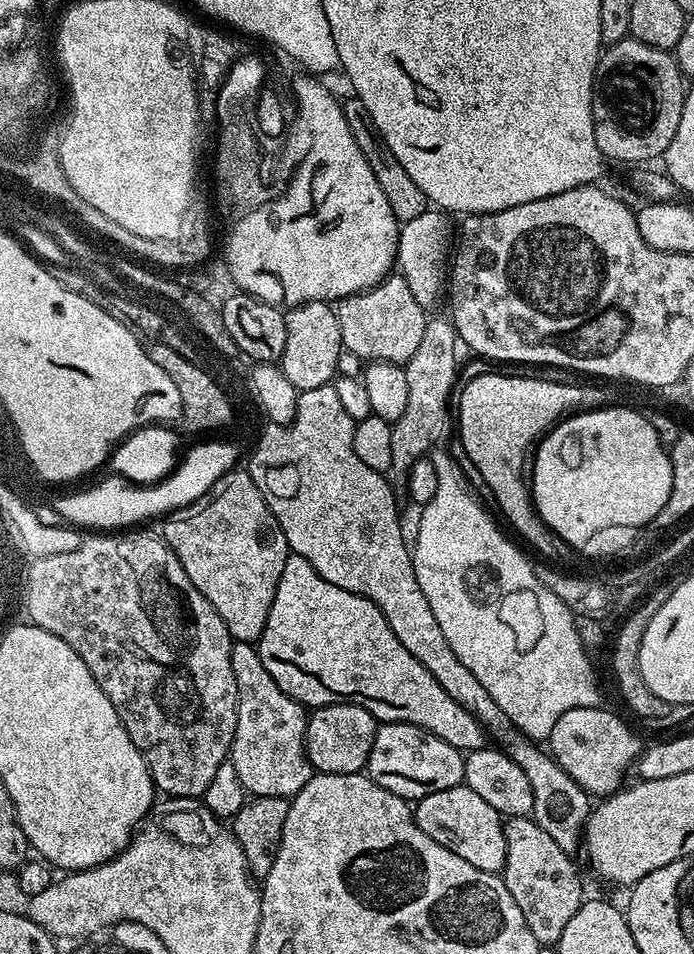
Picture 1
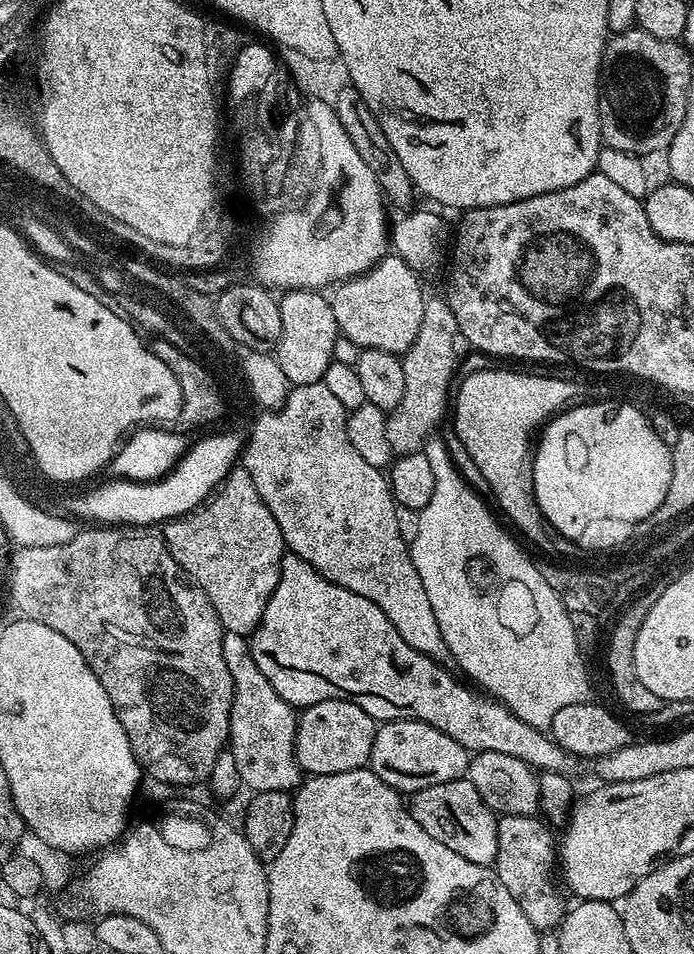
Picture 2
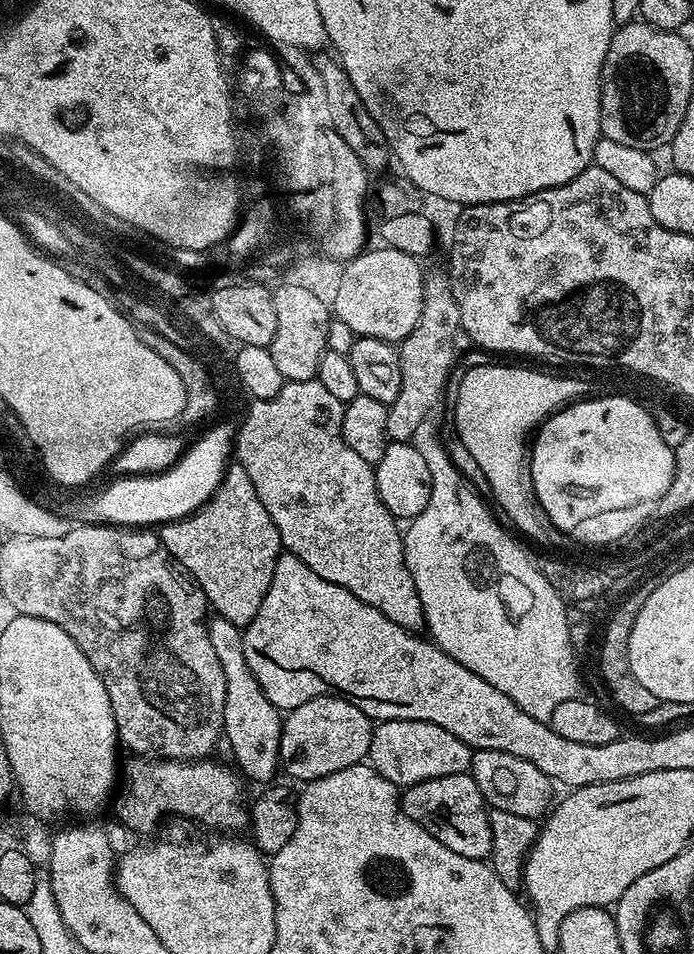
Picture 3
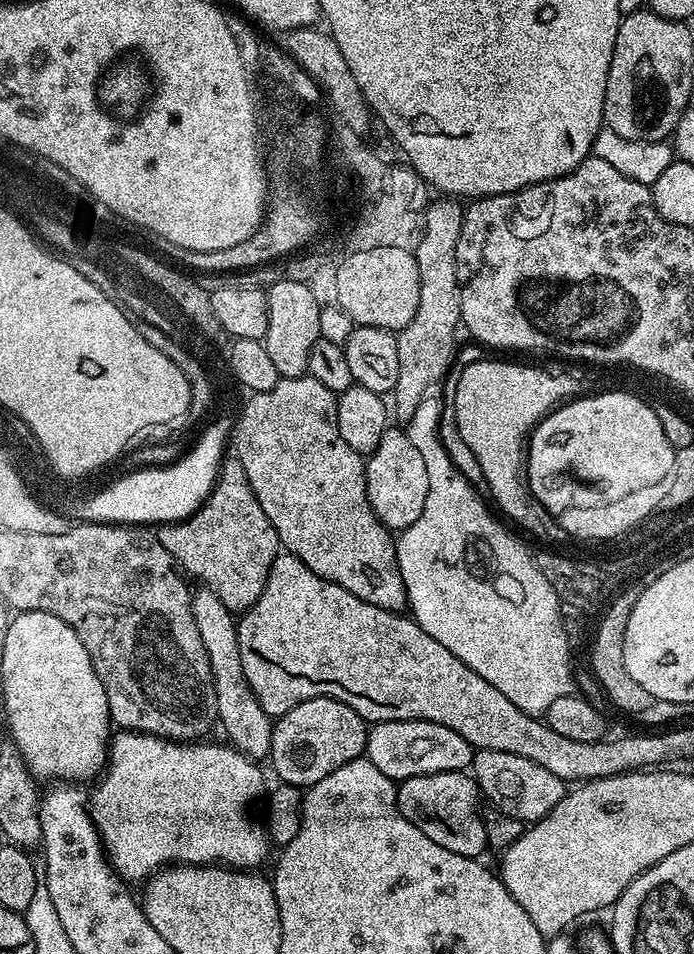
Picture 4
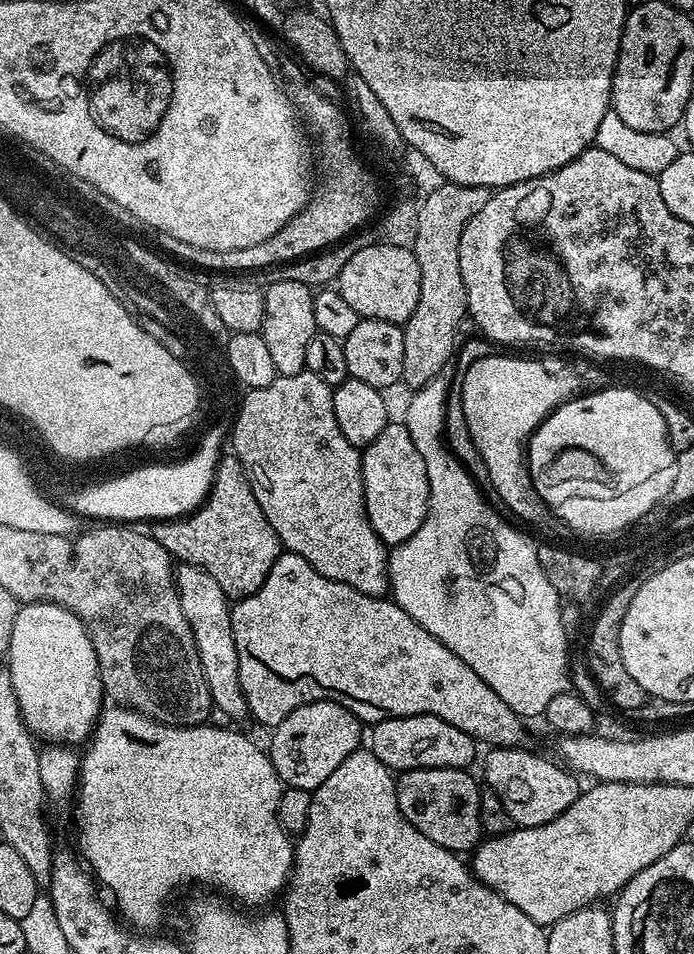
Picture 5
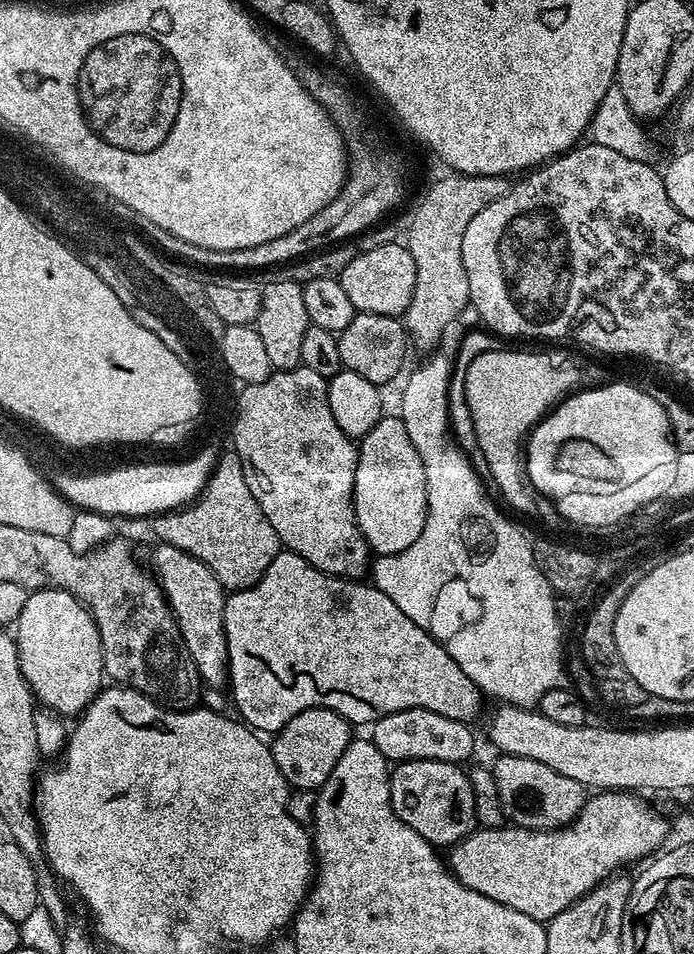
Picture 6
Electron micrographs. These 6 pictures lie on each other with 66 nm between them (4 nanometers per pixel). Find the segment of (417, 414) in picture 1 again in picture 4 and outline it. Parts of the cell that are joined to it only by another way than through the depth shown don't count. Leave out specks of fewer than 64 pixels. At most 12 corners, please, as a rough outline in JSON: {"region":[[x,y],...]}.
{"region":[[436,198],[414,244],[418,310],[398,342],[394,416],[448,375],[461,327],[465,205]]}

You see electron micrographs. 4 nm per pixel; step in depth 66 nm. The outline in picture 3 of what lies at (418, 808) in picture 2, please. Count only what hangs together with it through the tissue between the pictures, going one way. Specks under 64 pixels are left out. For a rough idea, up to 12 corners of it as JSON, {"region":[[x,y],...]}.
{"region":[[468,772],[411,784],[402,807],[462,858],[491,853]]}

